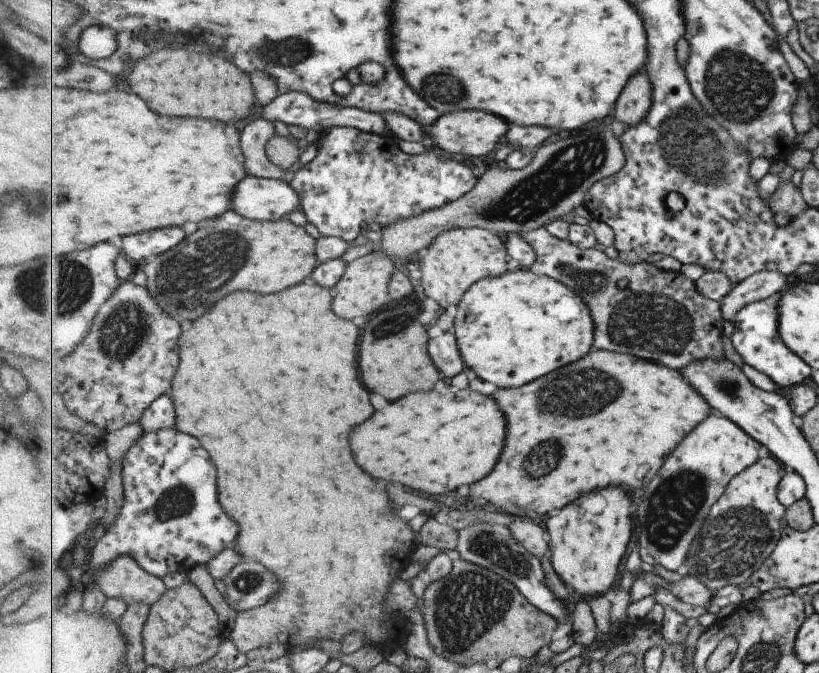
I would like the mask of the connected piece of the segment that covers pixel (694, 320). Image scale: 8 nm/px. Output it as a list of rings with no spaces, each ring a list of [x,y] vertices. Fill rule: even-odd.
[[[547,227],[531,232],[521,231],[521,236],[533,245],[538,253],[531,270],[535,274],[548,276],[567,284],[571,290],[575,290],[593,313],[593,322],[596,322],[596,337],[593,349],[608,350],[623,354],[638,356],[643,360],[657,362],[661,366],[668,366],[673,370],[683,370],[691,362],[715,358],[725,358],[725,346],[723,346],[723,328],[725,322],[722,315],[721,303],[705,298],[700,290],[697,290],[695,281],[686,278],[680,271],[666,272],[651,263],[627,264],[620,258],[609,258],[605,252],[591,248],[581,250],[573,242],[553,236]],[[621,280],[628,280],[627,288],[619,288]]]

